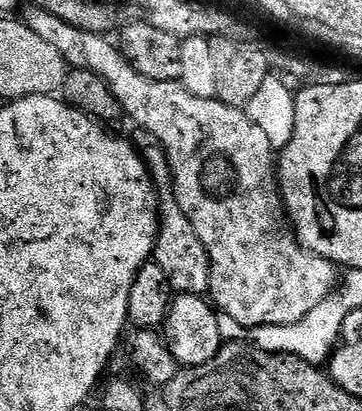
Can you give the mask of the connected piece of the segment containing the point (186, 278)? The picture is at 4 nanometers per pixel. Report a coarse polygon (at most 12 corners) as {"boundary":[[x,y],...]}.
{"boundary":[[131,134],[159,199],[152,261],[177,294],[208,295],[211,264],[175,200],[167,152]]}

